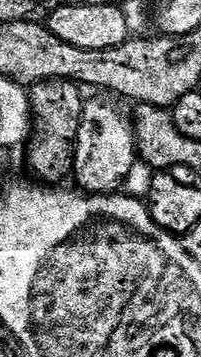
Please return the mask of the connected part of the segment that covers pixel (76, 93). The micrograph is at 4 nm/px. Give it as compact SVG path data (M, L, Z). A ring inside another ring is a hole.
M45 80L29 85L28 95L30 113L34 115L38 131L29 145L30 168L38 179L35 181L46 186L61 185L58 184L61 180L71 179L74 170L74 141L82 121L83 89L72 80Z

